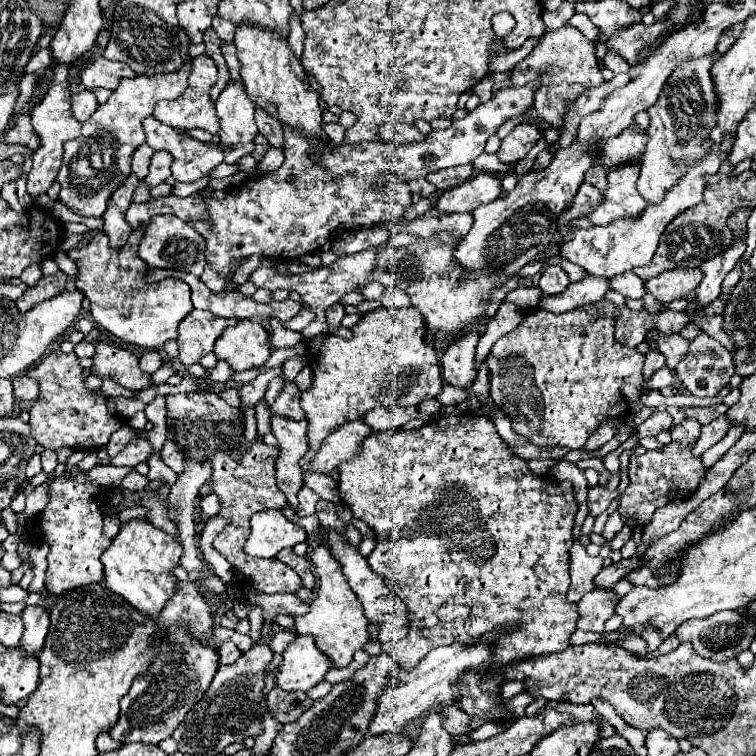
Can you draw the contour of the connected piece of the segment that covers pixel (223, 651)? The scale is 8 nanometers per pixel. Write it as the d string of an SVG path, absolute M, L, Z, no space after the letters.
M230 640L219 649L219 665L231 665L240 657L240 650Z

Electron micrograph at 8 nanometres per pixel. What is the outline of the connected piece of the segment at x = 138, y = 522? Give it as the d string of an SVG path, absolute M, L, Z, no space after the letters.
M130 519L120 525L112 545L102 553L104 583L110 591L124 597L138 611L154 617L176 591L176 577L172 575L172 569L178 565L180 557L180 543L176 543L168 533L152 525L148 519Z

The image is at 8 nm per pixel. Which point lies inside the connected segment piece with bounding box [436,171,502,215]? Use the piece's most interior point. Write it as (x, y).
(485, 187)

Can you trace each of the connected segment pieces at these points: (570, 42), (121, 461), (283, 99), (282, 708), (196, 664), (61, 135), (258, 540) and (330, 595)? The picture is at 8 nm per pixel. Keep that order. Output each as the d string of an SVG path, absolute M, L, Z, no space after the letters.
M564 25L556 31L546 31L534 45L530 55L522 63L518 63L510 75L512 85L526 85L530 81L540 81L540 87L534 93L534 107L540 119L544 119L548 125L562 127L564 105L578 99L584 89L600 85L604 81L594 53L594 43L572 25Z
M134 439L126 445L126 449L122 449L116 457L110 459L110 465L116 467L136 467L140 461L146 461L152 453L152 447L146 439Z
M242 23L236 29L234 43L238 47L240 75L244 79L248 97L258 107L264 107L270 115L278 117L284 125L302 129L310 139L324 137L318 95L310 87L300 59L292 53L288 39L276 39L276 35L264 31L264 27L252 27L252 23Z
M274 687L268 693L268 711L280 721L280 723L292 723L296 721L308 707L312 707L312 699L306 693L290 693L282 687Z
M162 641L156 661L148 667L144 675L138 675L130 691L120 699L120 719L112 727L110 737L122 745L128 743L148 743L158 745L162 739L172 737L172 731L180 725L186 713L204 697L218 669L218 653L208 643L186 645L186 655L168 655L168 643Z
M56 63L52 67L52 81L44 93L44 97L34 105L32 109L32 127L40 137L40 147L32 155L32 171L28 175L28 193L32 197L46 193L48 187L54 183L56 173L62 163L62 153L64 153L64 143L68 139L76 139L80 135L80 121L72 115L72 105L70 105L70 81L68 81L68 65L66 63Z
M268 509L252 515L252 535L246 543L246 553L254 557L270 559L284 547L294 547L296 543L306 541L306 531L286 519L282 511Z
M318 545L312 549L310 559L312 559L314 569L320 579L318 591L316 591L318 595L312 603L308 603L310 611L306 615L294 615L296 631L300 635L316 637L316 645L332 659L334 667L346 667L352 661L354 653L370 641L370 633L368 633L370 623L364 617L360 599L350 589L350 585L342 573L342 565L332 557L330 549L324 545Z

